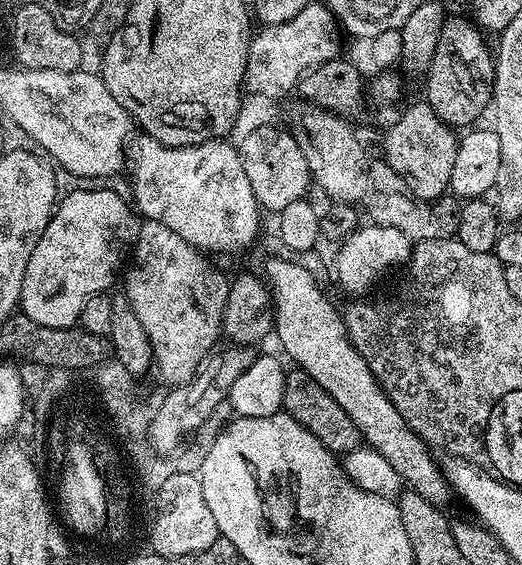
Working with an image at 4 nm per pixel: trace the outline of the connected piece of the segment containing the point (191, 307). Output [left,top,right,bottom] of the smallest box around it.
[125,219,230,385]

